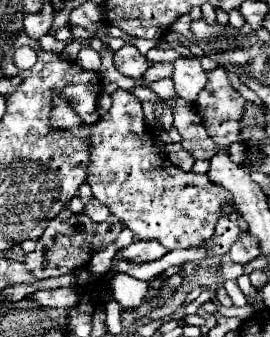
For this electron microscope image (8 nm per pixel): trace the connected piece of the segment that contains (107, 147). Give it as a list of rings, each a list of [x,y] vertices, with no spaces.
[[[116,89],[112,93],[112,107],[92,129],[80,131],[80,137],[90,139],[90,163],[88,163],[88,183],[94,197],[106,205],[134,235],[142,241],[156,239],[168,251],[178,247],[194,247],[204,243],[214,235],[214,225],[222,215],[222,205],[232,201],[232,195],[220,185],[214,185],[206,175],[194,171],[182,171],[168,159],[158,159],[158,147],[154,145],[152,133],[146,125],[142,111],[142,101],[136,99],[130,91]]]

